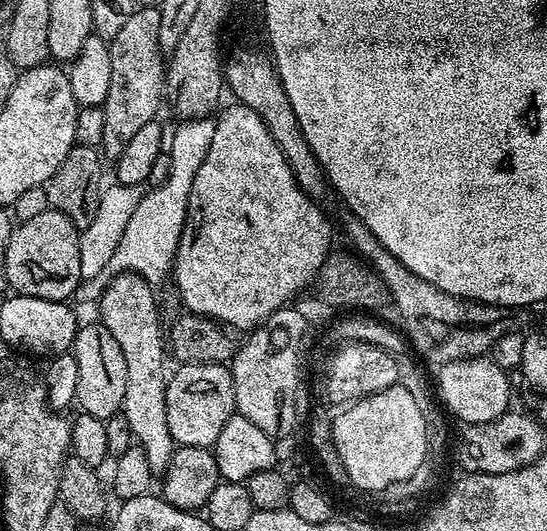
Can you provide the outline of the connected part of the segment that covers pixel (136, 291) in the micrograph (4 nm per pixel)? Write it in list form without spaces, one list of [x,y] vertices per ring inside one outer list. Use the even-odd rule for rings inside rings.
[[[122,272],[120,276],[113,276],[106,281],[103,297],[99,300],[98,319],[113,334],[117,346],[121,346],[121,354],[125,354],[125,398],[121,416],[127,419],[127,428],[135,435],[134,443],[145,450],[149,458],[149,470],[152,474],[163,474],[170,466],[171,456],[174,455],[177,445],[169,434],[166,425],[166,390],[169,381],[167,370],[168,353],[165,351],[165,328],[159,325],[159,304],[155,301],[156,289],[132,272]]]

